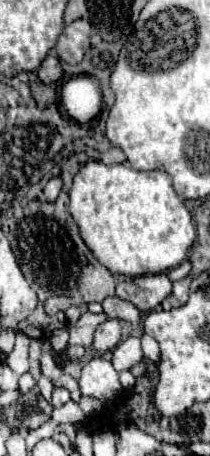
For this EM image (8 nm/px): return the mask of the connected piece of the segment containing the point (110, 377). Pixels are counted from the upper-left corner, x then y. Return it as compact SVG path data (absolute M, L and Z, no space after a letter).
M93 358L85 364L79 378L79 386L81 394L99 400L115 400L123 392L119 372L113 368L111 362L103 358Z

